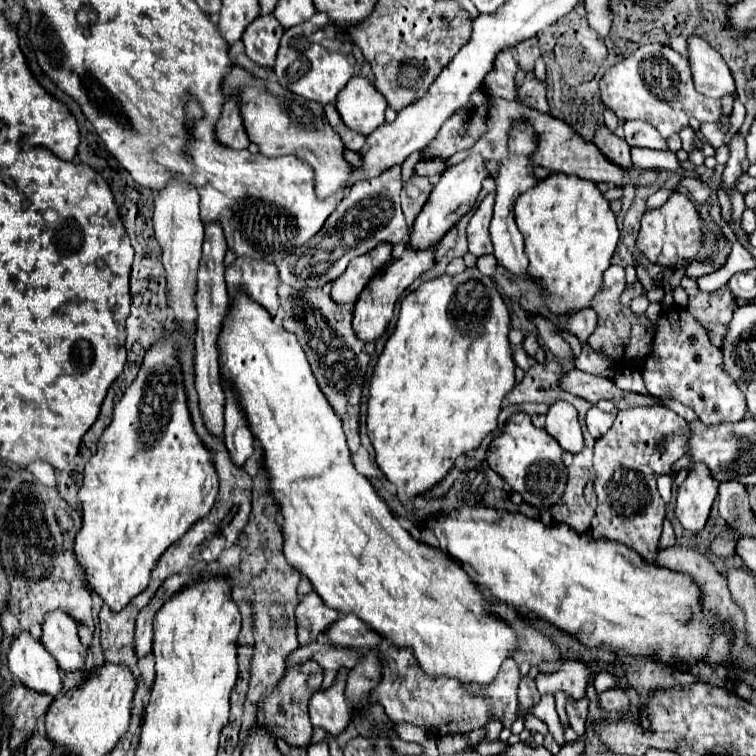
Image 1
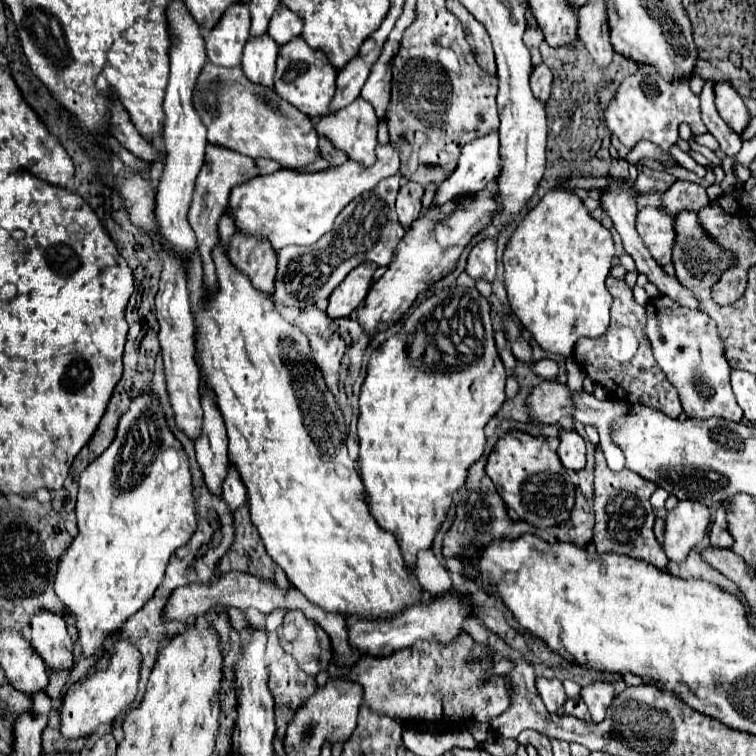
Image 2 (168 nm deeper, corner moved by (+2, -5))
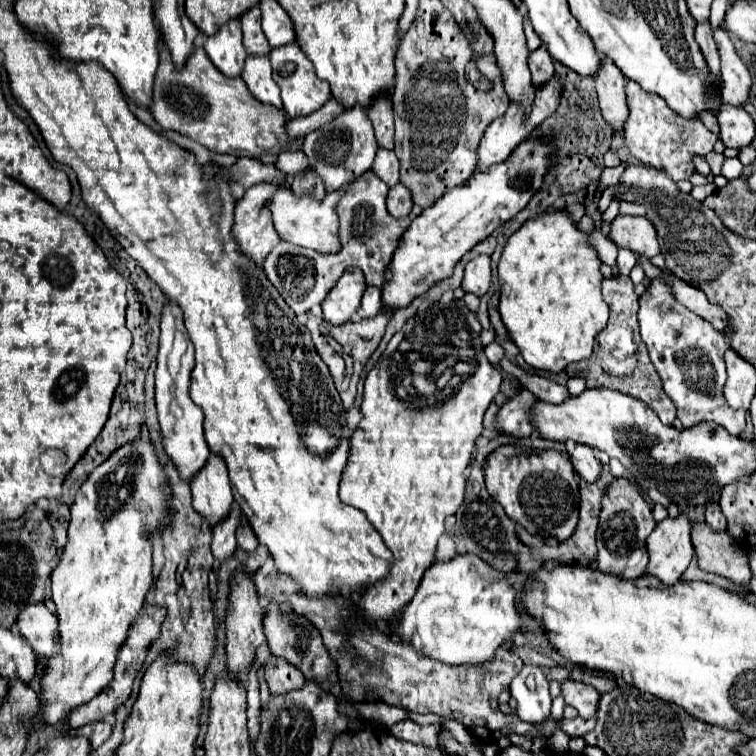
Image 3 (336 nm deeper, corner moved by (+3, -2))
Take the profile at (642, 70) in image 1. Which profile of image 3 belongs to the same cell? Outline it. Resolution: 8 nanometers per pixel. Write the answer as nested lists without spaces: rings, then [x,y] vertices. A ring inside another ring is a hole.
[[[627,81],[627,107],[629,117],[623,127],[623,139],[627,149],[633,157],[639,161],[663,169],[673,181],[689,179],[689,175],[695,171],[695,165],[691,161],[691,155],[705,155],[713,151],[713,145],[717,141],[717,135],[709,131],[701,119],[685,119],[677,115],[663,97],[647,93],[639,87],[635,81]]]

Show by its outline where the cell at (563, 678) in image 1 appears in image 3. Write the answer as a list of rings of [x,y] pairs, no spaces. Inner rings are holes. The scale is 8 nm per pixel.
[[[525,665],[521,669],[521,673],[511,681],[513,685],[509,685],[509,691],[513,687],[513,697],[517,699],[517,715],[527,721],[527,723],[537,723],[537,721],[545,721],[551,715],[551,693],[549,693],[549,681],[545,677],[545,673],[535,667],[535,665]]]

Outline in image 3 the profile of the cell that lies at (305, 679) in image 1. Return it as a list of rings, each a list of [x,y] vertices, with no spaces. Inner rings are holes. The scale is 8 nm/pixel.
[[[271,655],[265,665],[265,679],[269,683],[271,695],[285,695],[293,689],[299,689],[305,685],[305,677],[297,667],[293,667],[289,661]]]

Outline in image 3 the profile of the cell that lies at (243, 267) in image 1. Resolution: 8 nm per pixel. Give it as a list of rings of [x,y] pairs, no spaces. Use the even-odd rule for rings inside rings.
[[[271,183],[249,187],[235,205],[233,239],[239,245],[241,255],[257,265],[263,265],[269,251],[281,241],[271,223],[269,209],[265,207],[269,195],[273,195],[273,187],[275,185]]]

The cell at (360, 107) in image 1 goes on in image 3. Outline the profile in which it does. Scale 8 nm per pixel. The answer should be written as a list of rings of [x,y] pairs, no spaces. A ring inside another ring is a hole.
[[[355,105],[349,111],[343,111],[337,119],[333,119],[325,127],[305,135],[303,153],[309,157],[309,165],[325,179],[325,189],[335,191],[341,185],[349,183],[351,179],[357,179],[359,175],[371,169],[377,147],[379,145],[375,141],[373,125],[369,123],[367,111],[361,105]]]

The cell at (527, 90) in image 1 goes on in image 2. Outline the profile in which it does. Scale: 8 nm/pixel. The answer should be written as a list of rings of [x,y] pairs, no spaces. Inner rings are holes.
[[[542,62],[534,68],[532,72],[532,78],[530,78],[530,86],[532,86],[532,92],[538,100],[546,102],[550,98],[550,88],[552,88],[552,72],[550,68]]]

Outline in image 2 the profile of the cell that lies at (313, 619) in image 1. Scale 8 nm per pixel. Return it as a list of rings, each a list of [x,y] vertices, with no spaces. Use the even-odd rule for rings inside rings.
[[[298,610],[286,612],[284,624],[280,626],[278,636],[280,636],[282,648],[288,654],[292,654],[296,662],[310,664],[308,668],[304,666],[306,674],[316,676],[318,672],[326,670],[326,666],[332,660],[332,646],[330,646],[328,634],[322,628],[318,628],[314,622],[306,620],[304,614]],[[288,626],[290,626],[290,636],[286,634]]]

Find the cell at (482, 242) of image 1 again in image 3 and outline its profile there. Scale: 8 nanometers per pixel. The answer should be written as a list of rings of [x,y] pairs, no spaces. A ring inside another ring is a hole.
[[[477,255],[467,263],[461,287],[467,293],[475,293],[481,297],[489,291],[489,285],[491,285],[491,259],[489,255]]]

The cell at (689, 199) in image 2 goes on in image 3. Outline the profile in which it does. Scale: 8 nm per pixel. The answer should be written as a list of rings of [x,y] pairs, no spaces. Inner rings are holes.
[[[623,201],[619,207],[621,215],[645,215],[645,207],[641,203],[633,203],[633,201]]]

